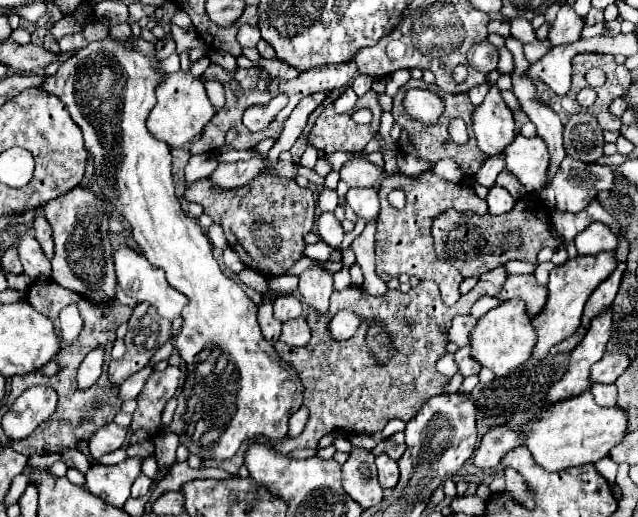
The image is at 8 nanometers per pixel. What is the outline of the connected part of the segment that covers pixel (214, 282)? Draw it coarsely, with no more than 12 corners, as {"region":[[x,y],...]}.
{"region":[[109,34],[41,88],[103,200],[189,298],[167,428],[201,460],[279,442],[297,372],[175,198],[145,120],[153,42]]}

